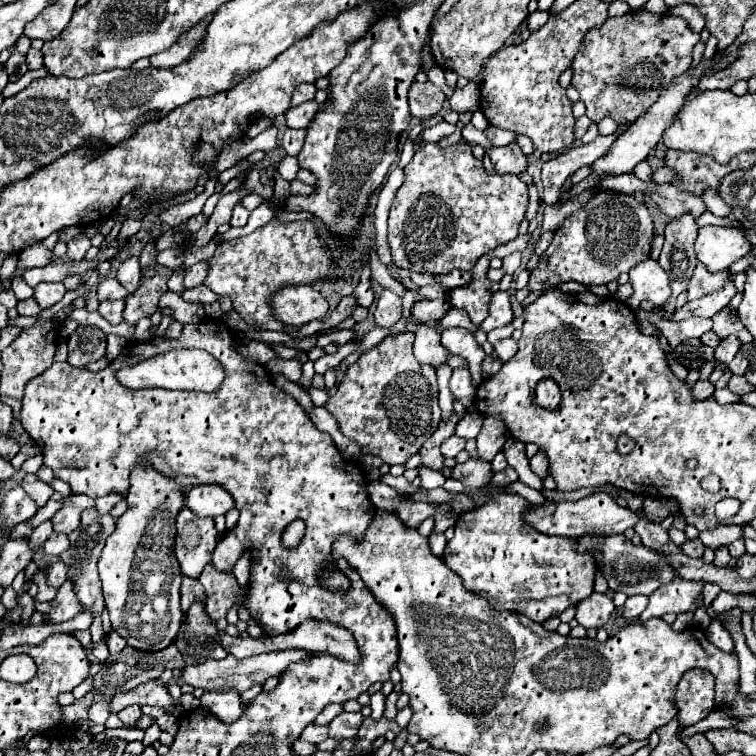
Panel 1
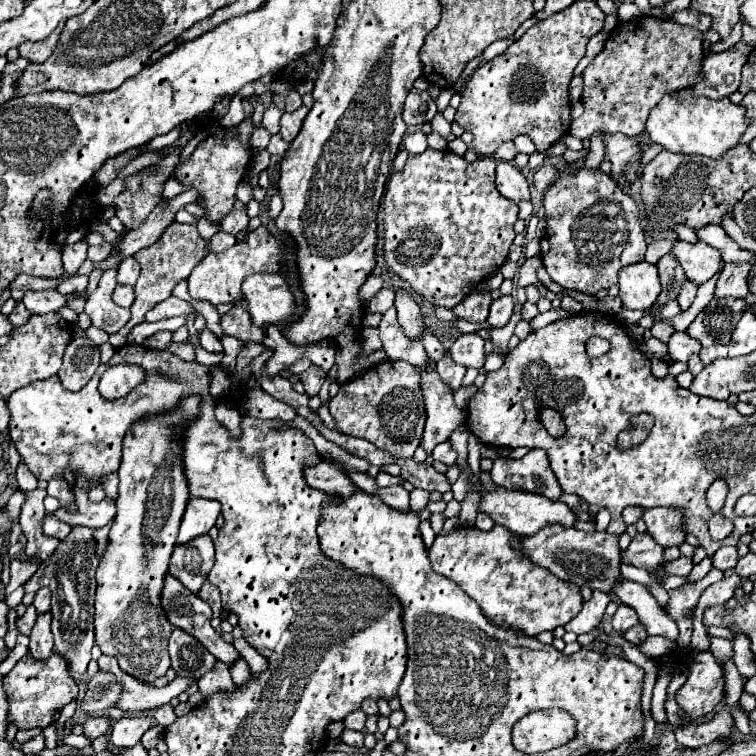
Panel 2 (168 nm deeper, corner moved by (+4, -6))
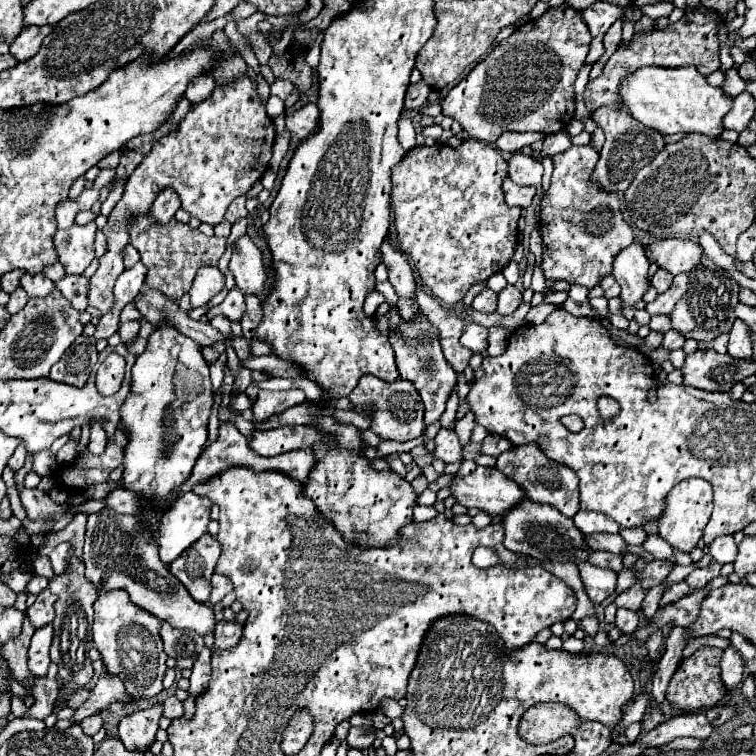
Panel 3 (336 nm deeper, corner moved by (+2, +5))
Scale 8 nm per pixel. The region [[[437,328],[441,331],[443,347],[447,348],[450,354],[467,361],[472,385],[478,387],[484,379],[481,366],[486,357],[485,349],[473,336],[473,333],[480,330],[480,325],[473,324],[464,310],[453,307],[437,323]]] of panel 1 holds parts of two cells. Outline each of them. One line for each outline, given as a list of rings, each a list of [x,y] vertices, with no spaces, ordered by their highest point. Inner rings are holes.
[[[452,308],[441,318],[439,323],[437,323],[437,328],[439,331],[446,330],[447,328],[465,328],[471,333],[475,333],[480,330],[480,325],[475,325],[471,322],[469,314],[464,310],[459,308]]]
[[[447,328],[441,332],[441,343],[450,354],[456,355],[467,361],[468,369],[472,376],[473,387],[478,387],[482,382],[482,362],[485,360],[485,349],[477,342],[473,333],[465,328]]]

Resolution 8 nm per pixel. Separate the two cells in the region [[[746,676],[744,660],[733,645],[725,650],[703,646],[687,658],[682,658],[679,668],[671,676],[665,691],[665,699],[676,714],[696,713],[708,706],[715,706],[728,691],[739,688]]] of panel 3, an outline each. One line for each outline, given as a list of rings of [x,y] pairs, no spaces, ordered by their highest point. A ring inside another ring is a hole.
[[[733,645],[724,650],[720,666],[720,676],[725,688],[729,691],[739,688],[747,672],[741,654]]]
[[[701,647],[696,649],[692,655],[682,658],[679,668],[671,676],[669,685],[665,691],[665,699],[673,707],[673,712],[696,713],[702,711],[708,706],[715,706],[729,691],[720,676],[721,659],[724,650],[715,647]]]

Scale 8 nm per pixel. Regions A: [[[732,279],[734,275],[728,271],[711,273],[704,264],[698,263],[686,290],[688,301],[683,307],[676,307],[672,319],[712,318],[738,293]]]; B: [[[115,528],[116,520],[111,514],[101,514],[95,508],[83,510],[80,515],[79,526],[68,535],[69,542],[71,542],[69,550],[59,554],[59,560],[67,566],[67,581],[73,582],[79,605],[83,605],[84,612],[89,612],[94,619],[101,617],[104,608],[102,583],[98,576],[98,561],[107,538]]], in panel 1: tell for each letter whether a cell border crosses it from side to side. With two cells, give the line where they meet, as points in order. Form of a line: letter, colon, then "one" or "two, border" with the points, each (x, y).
A: two, border (731, 279), (728, 278), (714, 291), (688, 301)
B: one

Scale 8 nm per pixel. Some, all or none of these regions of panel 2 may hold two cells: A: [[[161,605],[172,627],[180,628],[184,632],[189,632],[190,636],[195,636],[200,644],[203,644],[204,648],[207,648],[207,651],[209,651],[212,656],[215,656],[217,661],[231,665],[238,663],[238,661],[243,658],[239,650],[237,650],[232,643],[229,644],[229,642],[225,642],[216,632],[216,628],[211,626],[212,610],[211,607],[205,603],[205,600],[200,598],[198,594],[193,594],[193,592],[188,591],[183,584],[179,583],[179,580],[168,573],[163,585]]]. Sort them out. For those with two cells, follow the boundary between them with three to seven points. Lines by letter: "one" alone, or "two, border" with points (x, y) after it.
A: one

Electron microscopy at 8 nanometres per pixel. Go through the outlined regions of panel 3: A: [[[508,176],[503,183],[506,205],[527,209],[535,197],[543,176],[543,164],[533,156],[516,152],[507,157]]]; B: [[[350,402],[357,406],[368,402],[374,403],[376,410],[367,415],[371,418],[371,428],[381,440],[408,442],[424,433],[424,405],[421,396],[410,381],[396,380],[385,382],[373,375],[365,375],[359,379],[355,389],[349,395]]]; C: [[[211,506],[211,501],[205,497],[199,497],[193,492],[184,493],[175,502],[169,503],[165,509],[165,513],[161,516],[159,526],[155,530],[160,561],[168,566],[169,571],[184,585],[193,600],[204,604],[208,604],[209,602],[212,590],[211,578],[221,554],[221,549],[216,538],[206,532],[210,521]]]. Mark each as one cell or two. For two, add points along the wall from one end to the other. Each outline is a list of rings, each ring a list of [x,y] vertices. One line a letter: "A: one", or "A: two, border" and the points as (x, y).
A: two, border (508, 175), (519, 185), (533, 185), (535, 187)
B: one
C: two, border (206, 532), (195, 540), (170, 566)

